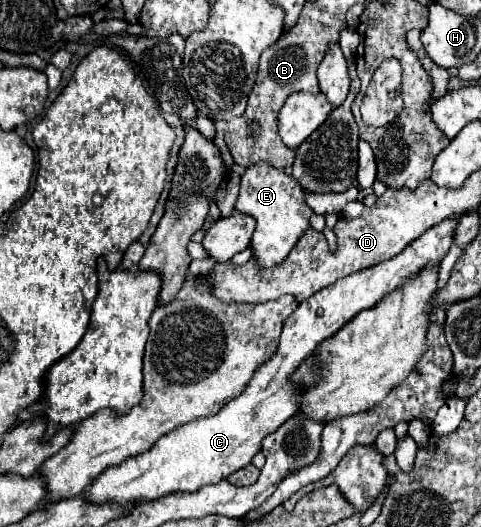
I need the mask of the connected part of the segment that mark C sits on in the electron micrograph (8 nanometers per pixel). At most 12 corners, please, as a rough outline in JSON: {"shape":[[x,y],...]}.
{"shape":[[453,215],[301,301],[239,397],[105,469],[95,505],[191,493],[297,413],[289,377],[455,243]]}

